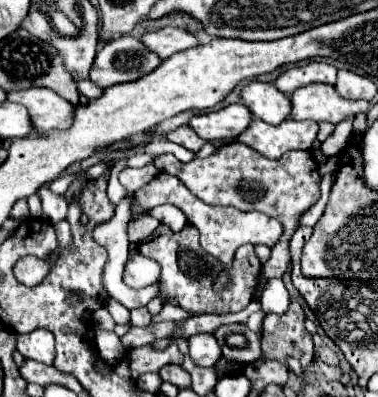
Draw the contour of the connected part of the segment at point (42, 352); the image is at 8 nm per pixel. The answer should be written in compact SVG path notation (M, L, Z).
M35 330L31 334L19 334L17 350L29 360L53 364L53 360L55 360L55 338L49 330Z

